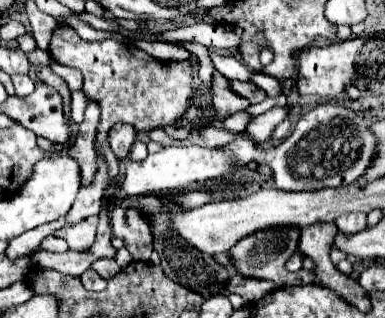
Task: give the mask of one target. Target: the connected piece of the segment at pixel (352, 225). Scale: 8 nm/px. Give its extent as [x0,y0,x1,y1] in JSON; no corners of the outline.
[335,212,367,234]

